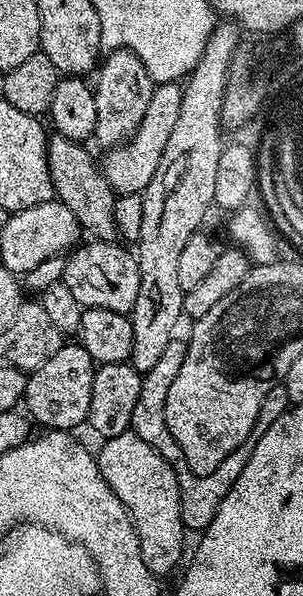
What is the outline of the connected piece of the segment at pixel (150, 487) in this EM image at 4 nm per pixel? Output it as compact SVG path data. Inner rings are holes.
M130 430L100 443L97 459L105 482L117 494L131 516L131 524L141 546L141 558L156 578L164 578L180 567L185 529L181 522L181 498L175 471L136 432Z

